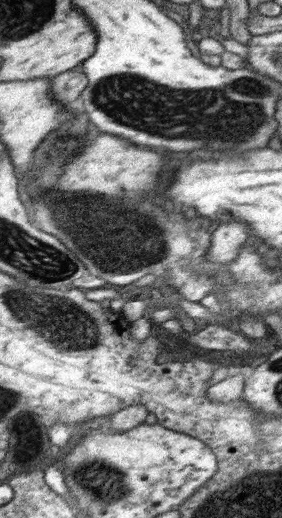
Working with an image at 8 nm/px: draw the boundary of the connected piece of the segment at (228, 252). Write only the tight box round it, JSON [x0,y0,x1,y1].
[207,225,248,263]

